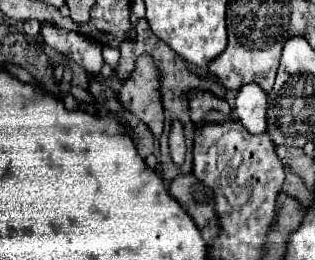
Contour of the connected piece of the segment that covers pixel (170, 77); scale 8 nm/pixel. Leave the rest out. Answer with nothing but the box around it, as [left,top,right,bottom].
[116,19,226,181]

